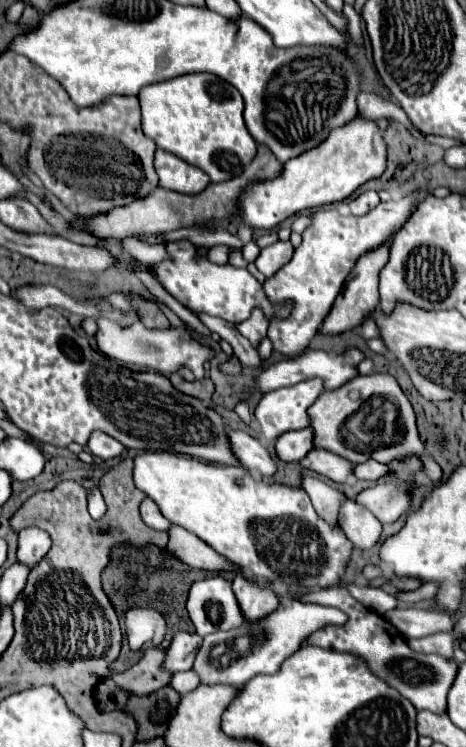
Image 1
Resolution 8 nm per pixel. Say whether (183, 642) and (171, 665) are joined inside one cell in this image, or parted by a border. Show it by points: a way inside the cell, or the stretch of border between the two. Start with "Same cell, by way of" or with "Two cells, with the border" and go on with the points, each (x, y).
Same cell, by way of (176, 653)

